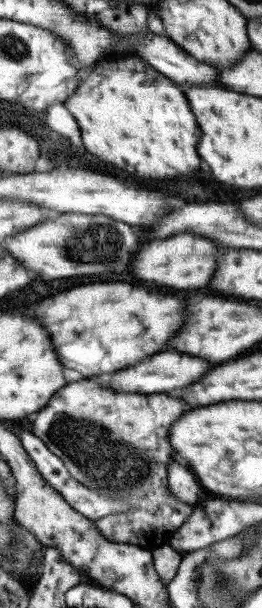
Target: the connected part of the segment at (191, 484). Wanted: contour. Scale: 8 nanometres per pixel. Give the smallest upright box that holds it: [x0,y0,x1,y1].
[166,458,202,505]

